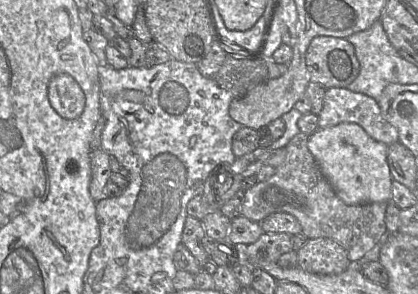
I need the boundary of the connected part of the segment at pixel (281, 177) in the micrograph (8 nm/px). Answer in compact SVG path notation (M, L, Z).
M304 132L296 134L286 145L286 159L274 175L245 191L241 215L261 222L273 213L290 213L298 219L302 234L308 239L331 239L346 250L350 262L358 261L387 233L385 212L388 203L345 204L323 176L309 151L309 136Z

